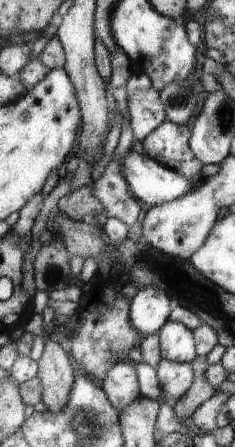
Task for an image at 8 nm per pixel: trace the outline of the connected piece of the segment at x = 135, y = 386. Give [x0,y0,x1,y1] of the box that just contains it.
[99,363,140,411]

